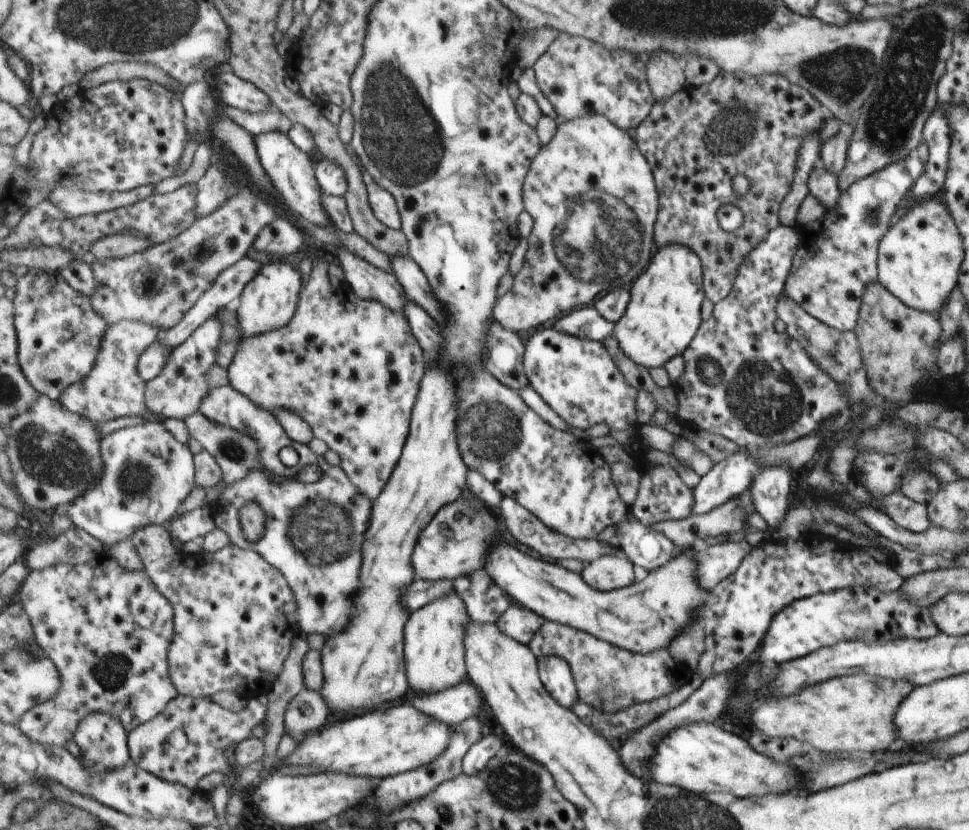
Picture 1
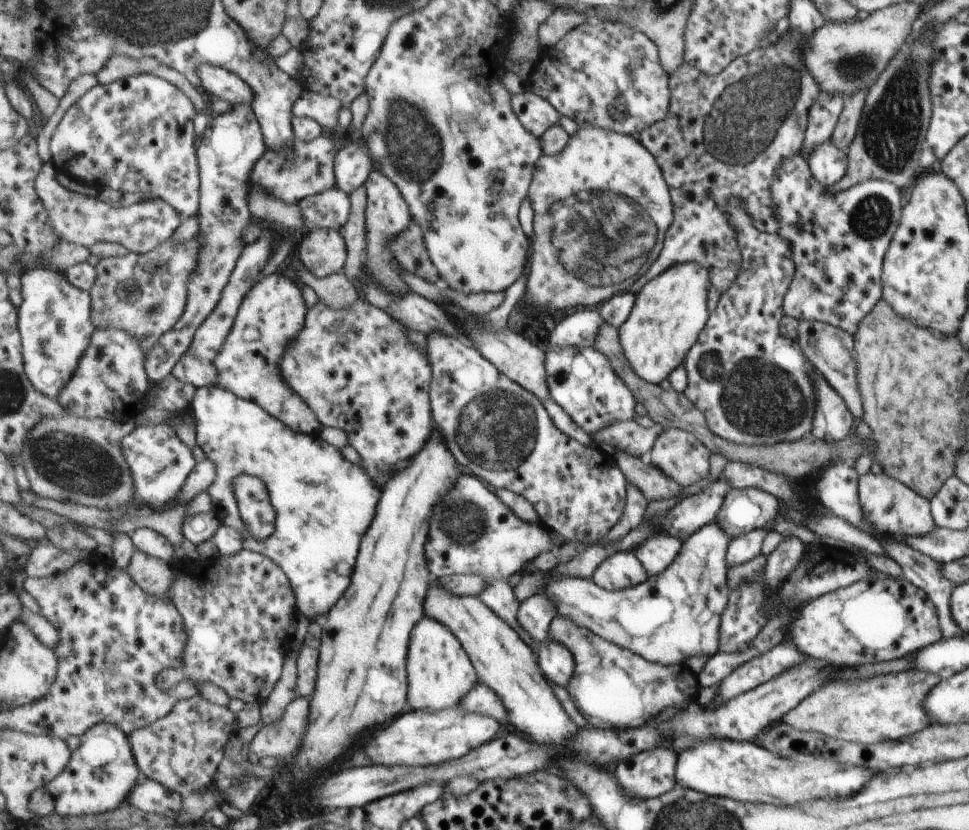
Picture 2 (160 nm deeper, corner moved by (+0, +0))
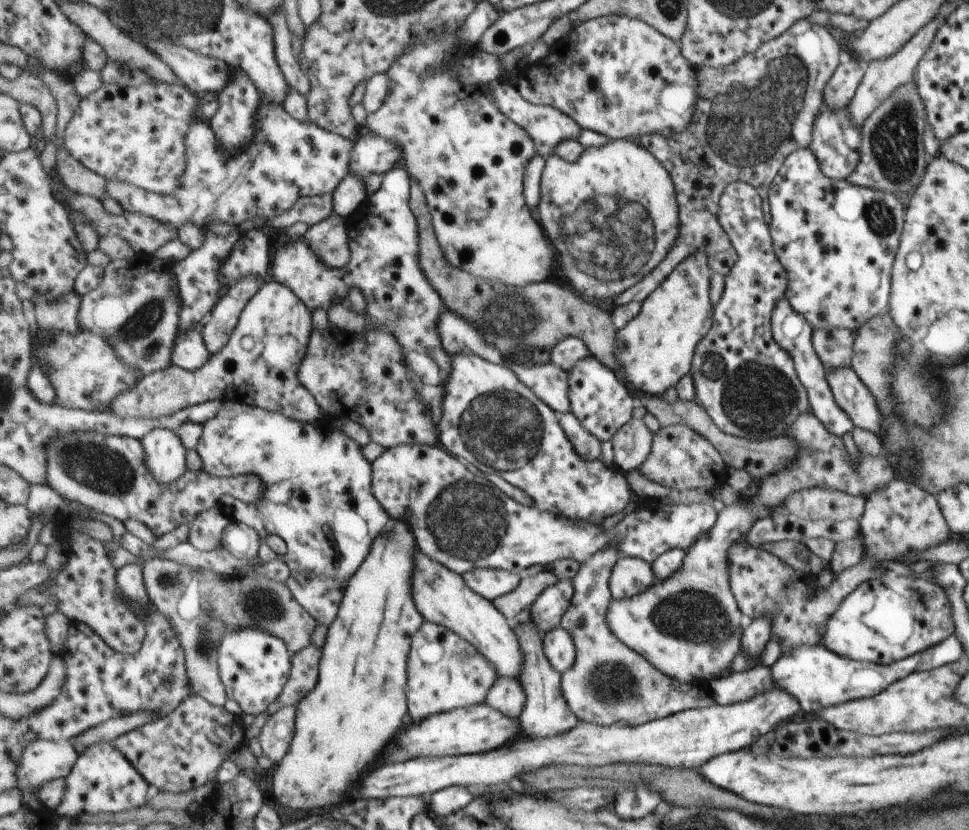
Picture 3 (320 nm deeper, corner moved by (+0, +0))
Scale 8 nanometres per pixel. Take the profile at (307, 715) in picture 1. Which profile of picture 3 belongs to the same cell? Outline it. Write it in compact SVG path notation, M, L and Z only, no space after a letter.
M283 707L269 716L258 736L263 755L274 765L289 754L296 733L297 713L297 707Z

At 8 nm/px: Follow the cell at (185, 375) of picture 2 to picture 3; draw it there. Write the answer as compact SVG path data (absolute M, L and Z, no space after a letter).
M206 322L194 324L182 333L178 333L174 346L173 364L183 367L188 371L203 368L212 357L212 352L207 348L203 329Z

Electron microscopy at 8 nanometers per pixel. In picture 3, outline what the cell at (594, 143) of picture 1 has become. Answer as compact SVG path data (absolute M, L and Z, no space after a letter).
M629 139L586 148L573 163L551 155L542 176L537 218L559 250L569 286L587 300L609 305L666 257L679 224L669 173L650 151Z

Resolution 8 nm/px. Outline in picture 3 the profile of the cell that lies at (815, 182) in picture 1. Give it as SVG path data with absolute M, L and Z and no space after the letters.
M847 106L837 110L821 108L813 124L813 140L808 149L817 159L819 170L833 180L843 180L850 176L857 168L861 158L861 130L856 127L848 113Z

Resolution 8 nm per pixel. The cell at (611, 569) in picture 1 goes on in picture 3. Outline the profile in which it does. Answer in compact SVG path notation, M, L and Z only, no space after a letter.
M618 559L609 575L610 595L613 599L628 599L642 593L655 581L651 565L644 560Z

